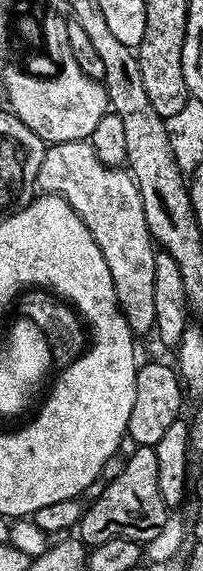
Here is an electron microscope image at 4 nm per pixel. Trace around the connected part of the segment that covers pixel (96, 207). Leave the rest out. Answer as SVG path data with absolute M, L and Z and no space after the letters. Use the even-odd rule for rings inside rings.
M76 140L46 147L43 162L39 162L37 188L50 196L62 196L77 211L87 230L91 230L95 246L99 246L99 250L103 250L103 258L107 258L107 270L111 270L111 282L115 282L115 298L119 302L123 318L127 318L127 326L134 337L141 338L148 332L150 335L157 327L155 254L158 249L153 243L153 235L147 230L147 218L143 218L143 198L139 198L137 183L133 181L132 175L120 167L112 168L99 162L99 154L95 154L88 140Z

